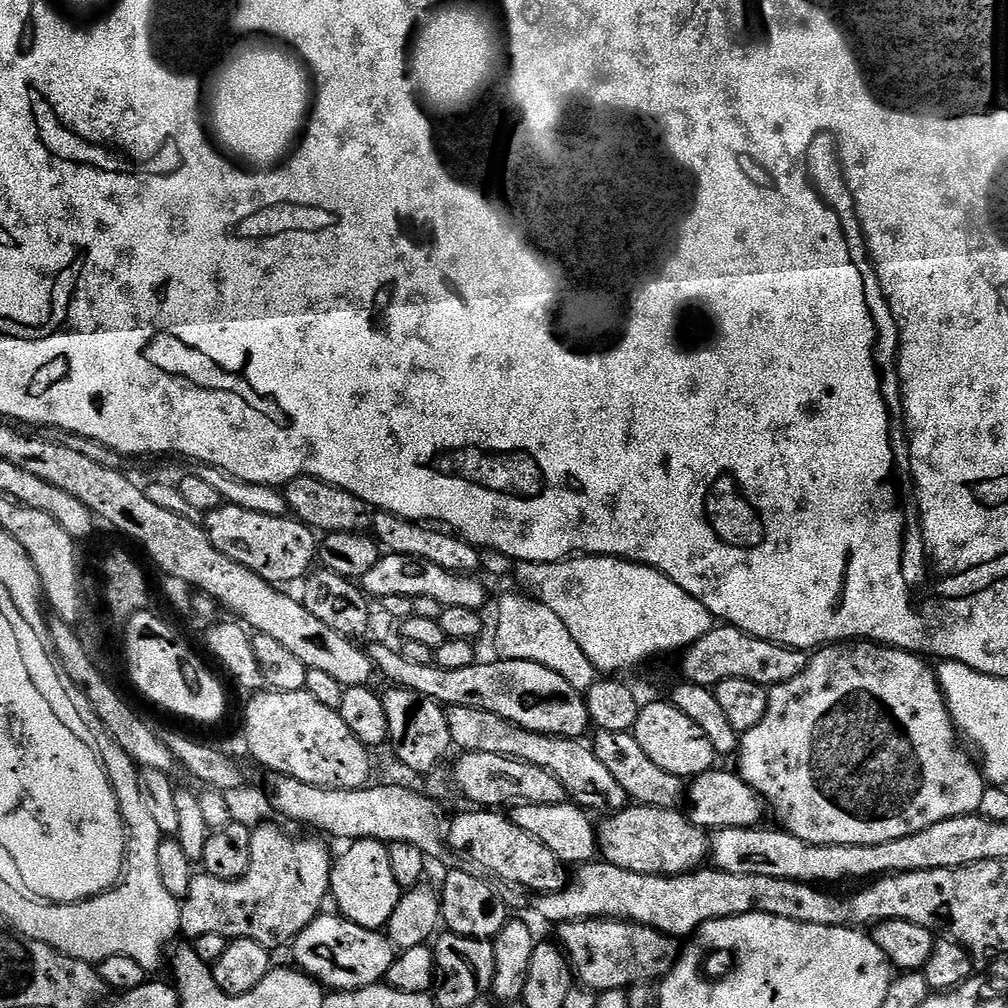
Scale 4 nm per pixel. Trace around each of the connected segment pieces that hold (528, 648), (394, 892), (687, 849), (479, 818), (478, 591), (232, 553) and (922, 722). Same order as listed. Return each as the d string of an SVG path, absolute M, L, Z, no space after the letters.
M517 592L506 594L498 602L498 620L494 632L495 655L508 661L534 661L569 682L580 692L587 692L598 678L596 668L590 662L582 648L570 635L570 630L562 618L544 603L538 603L531 596Z
M354 840L332 866L331 899L336 899L339 915L363 928L387 929L388 920L398 906L402 889L395 881L389 845L382 840Z
M648 804L625 806L619 812L603 817L598 824L598 852L607 863L622 866L622 870L634 870L638 874L655 876L683 876L686 872L695 872L709 859L710 836L692 823L683 811L675 808L651 808Z
M496 810L468 811L472 812L464 812L453 820L451 817L448 842L455 851L457 848L460 852L468 852L469 858L477 864L477 869L485 868L480 870L493 872L506 883L517 884L520 890L532 894L560 892L568 885L570 872L564 861L558 859L542 842L538 842L538 838L526 834L526 830L519 828L507 815Z
M395 554L381 555L379 562L368 574L363 576L362 587L369 597L379 598L381 601L391 596L408 596L410 599L434 598L445 608L466 606L466 610L483 609L488 600L488 592L484 584L472 574L442 570L442 566L434 566L434 562L426 562L409 556Z
M225 503L203 517L202 527L208 533L210 542L214 542L222 554L234 558L234 562L254 570L254 574L277 586L288 586L284 584L292 584L295 580L303 581L318 560L317 533L302 521L287 515L254 514Z
M853 640L830 644L813 651L806 670L802 670L798 678L790 678L790 682L771 685L766 718L762 718L762 722L758 722L754 730L740 736L738 774L756 793L764 797L771 811L772 808L776 811L776 816L780 819L779 827L783 831L794 834L794 838L802 838L802 842L811 844L874 846L882 842L890 842L894 838L906 838L910 834L918 834L918 830L926 830L926 826L934 826L934 822L979 813L982 794L986 787L981 765L974 756L972 761L971 754L967 752L969 749L958 739L956 723L948 712L944 691L936 678L936 668L928 664L931 663L915 652L903 652L901 648L870 640Z

